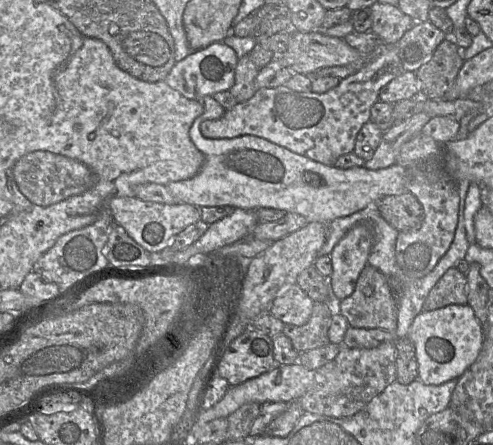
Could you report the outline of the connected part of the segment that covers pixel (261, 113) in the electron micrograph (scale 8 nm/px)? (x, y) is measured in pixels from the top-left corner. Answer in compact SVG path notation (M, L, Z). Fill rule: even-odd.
M384 47L370 57L358 72L340 80L336 87L325 93L296 92L285 86L260 88L249 100L239 102L233 108L226 110L220 119L203 121L200 130L202 135L209 139L235 138L242 135L261 137L294 153L327 166L334 166L341 155L353 152L357 134L362 126L370 121L371 107L379 101L380 90L403 72L405 71L397 48Z

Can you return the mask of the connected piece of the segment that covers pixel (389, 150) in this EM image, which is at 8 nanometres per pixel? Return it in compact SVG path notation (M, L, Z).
M414 113L400 122L395 122L392 127L384 131L373 157L365 161L364 167L369 170L378 170L396 164L401 146L422 133L424 125L430 118L426 113Z

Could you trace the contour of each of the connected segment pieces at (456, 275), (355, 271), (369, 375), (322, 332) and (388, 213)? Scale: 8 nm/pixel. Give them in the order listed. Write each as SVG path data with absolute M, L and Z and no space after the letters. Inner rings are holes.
M452 267L430 290L423 304L423 311L431 311L448 305L467 304L467 276Z
M359 223L332 250L330 257L333 271L326 278L330 278L331 289L338 299L342 300L354 292L361 271L368 265L372 245L372 227Z
M384 342L370 349L343 347L335 359L315 370L311 388L298 401L306 412L350 417L396 381L396 358L394 342Z
M314 302L312 314L302 326L286 324L283 334L290 338L298 352L322 347L330 343L328 329L331 323L332 308L325 302Z
M409 191L385 196L374 207L399 232L418 229L424 219L423 206Z

